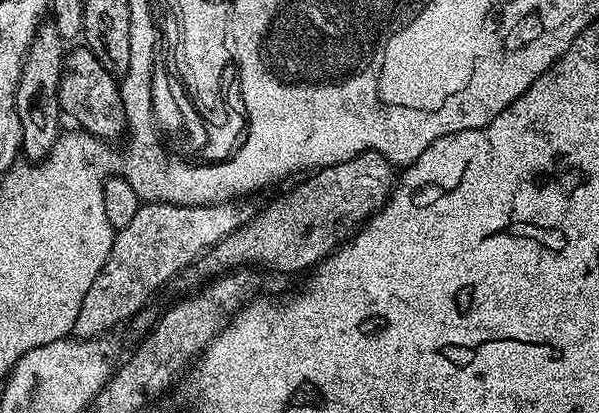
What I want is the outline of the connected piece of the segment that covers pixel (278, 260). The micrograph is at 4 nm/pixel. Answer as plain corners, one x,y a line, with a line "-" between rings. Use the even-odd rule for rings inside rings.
368,150
351,160
320,167
306,178
309,179
279,195
270,206
258,209
245,225
181,271
179,282
186,286
186,291
196,291
209,279
244,266
274,266
285,274
316,267
385,205
395,185
395,166
379,152

